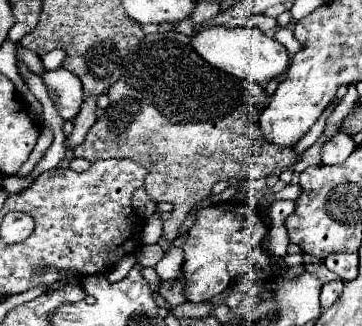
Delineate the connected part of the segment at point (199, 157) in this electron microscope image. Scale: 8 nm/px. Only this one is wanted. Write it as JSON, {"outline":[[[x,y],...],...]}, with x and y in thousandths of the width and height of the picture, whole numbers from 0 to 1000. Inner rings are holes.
{"outline":[[[467,95],[406,107],[345,181],[345,218],[329,248],[301,273],[301,328],[285,365],[273,365],[240,408],[229,445],[207,457],[207,482],[235,482],[246,494],[273,488],[362,488],[406,518],[398,558],[406,595],[425,620],[467,620],[478,629],[472,666],[456,678],[450,721],[478,739],[517,653],[583,598],[583,580],[605,555],[633,549],[715,549],[754,531],[754,518],[793,518],[826,494],[809,451],[771,451],[738,436],[715,390],[688,371],[693,340],[704,340],[699,255],[638,236],[599,206],[583,206],[544,156],[528,144],[528,113]]]}

